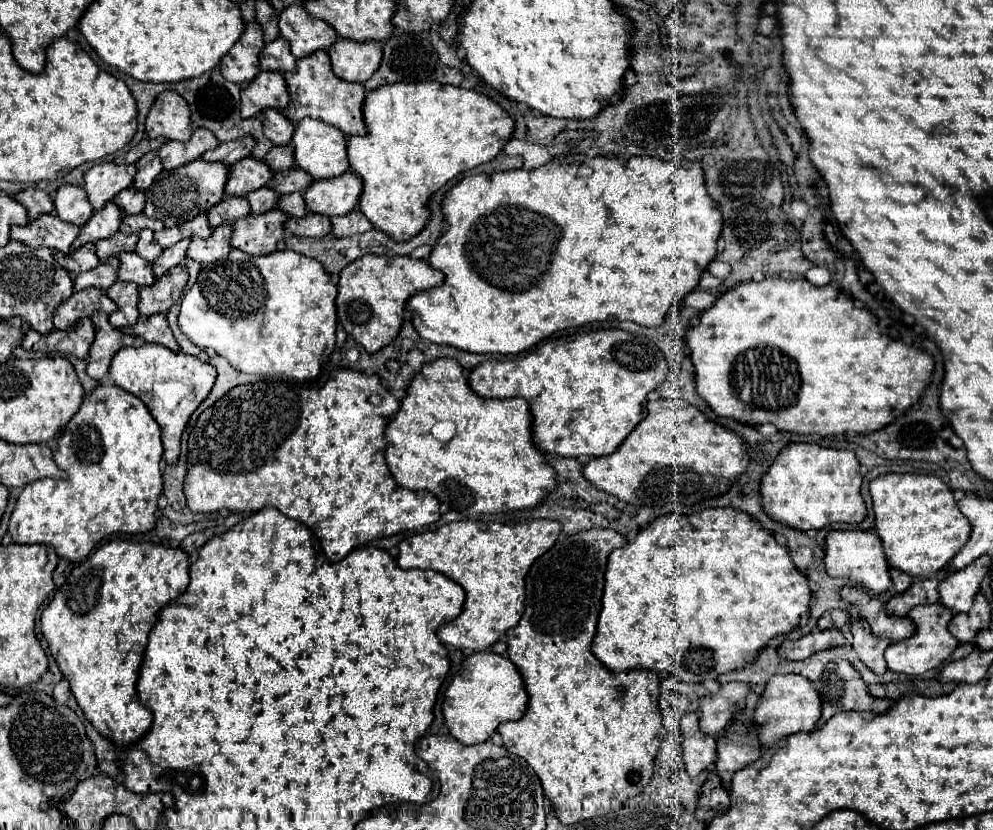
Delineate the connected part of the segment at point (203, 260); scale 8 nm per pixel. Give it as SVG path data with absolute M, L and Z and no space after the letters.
M221 225L215 227L209 239L201 239L201 237L193 237L191 245L187 249L187 257L201 263L201 265L211 265L213 261L225 259L231 251L229 239L231 239L231 225Z

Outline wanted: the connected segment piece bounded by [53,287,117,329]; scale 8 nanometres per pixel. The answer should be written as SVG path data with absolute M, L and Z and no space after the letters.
M83 289L73 293L67 301L63 301L63 305L59 305L59 309L55 311L53 317L53 325L55 329L67 329L69 325L73 325L77 319L81 317L91 317L95 311L101 309L117 309L115 303L111 303L111 299L107 297L107 293L103 289Z

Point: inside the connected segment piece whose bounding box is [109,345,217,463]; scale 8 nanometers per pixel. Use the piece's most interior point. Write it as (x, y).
(171, 384)

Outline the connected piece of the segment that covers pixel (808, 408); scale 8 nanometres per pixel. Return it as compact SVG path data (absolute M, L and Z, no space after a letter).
M765 277L763 281L745 281L733 289L729 289L727 293L723 293L713 307L705 309L701 313L701 323L695 327L689 327L685 331L685 341L687 347L691 349L691 361L695 367L695 383L697 383L697 393L699 397L703 397L703 401L711 407L711 411L719 417L731 417L737 421L743 421L747 425L759 427L763 423L773 423L777 429L781 431L791 431L791 433L819 433L823 437L833 437L833 435L843 435L843 433L871 433L877 429L883 429L885 425L889 425L891 421L895 421L895 417L889 415L897 415L897 411L909 409L919 395L925 391L925 387L931 381L931 373L933 373L933 357L915 347L907 347L902 340L895 341L889 335L883 335L877 327L877 319L875 315L871 315L865 309L857 309L851 301L851 297L847 297L843 291L835 289L833 285L827 287L815 287L811 285L807 279L773 279L773 277Z

